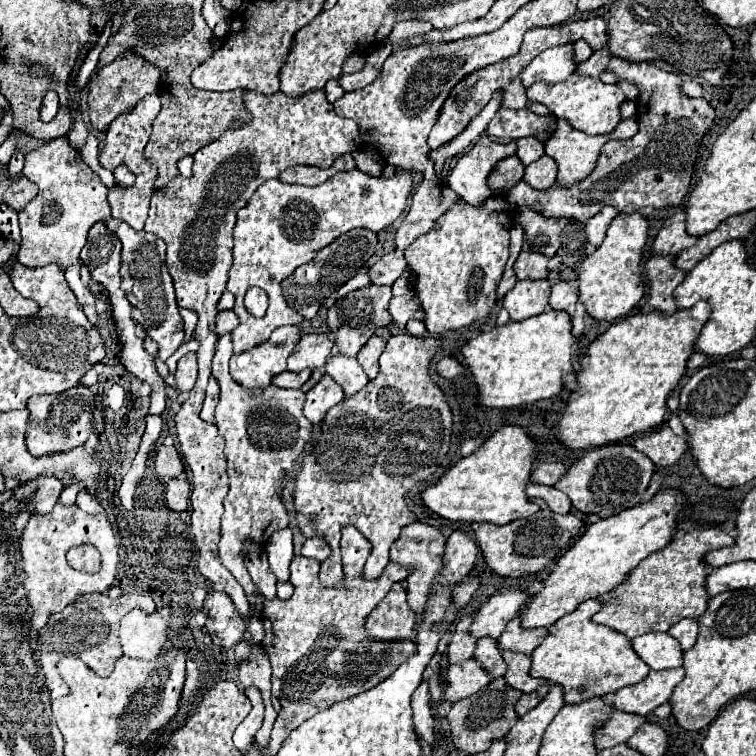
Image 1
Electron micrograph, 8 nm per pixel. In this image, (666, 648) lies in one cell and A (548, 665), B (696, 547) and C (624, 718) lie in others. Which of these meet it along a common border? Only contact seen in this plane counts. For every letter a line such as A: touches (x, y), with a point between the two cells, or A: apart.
A: touches (639, 656)
B: touches (649, 631)
C: apart

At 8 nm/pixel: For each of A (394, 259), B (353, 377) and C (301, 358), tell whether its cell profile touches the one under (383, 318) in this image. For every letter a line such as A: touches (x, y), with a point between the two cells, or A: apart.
A: touches (382, 284)
B: touches (346, 356)
C: touches (331, 338)

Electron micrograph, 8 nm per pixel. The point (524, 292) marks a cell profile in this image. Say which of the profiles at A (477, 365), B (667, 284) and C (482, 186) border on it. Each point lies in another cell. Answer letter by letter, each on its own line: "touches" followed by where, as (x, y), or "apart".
A: touches (530, 317)
B: apart
C: apart

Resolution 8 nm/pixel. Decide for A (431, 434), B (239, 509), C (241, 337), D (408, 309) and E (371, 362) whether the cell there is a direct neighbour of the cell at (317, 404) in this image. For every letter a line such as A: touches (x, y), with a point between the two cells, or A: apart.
A: touches (330, 409)
B: touches (303, 412)
C: apart
D: apart
E: apart

